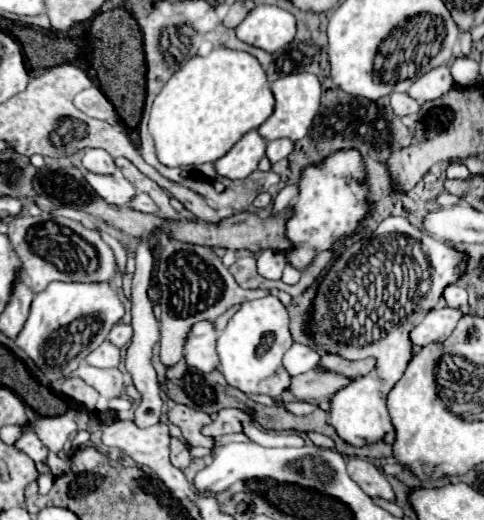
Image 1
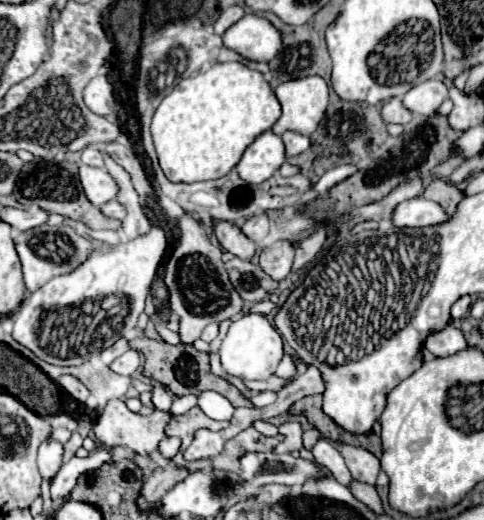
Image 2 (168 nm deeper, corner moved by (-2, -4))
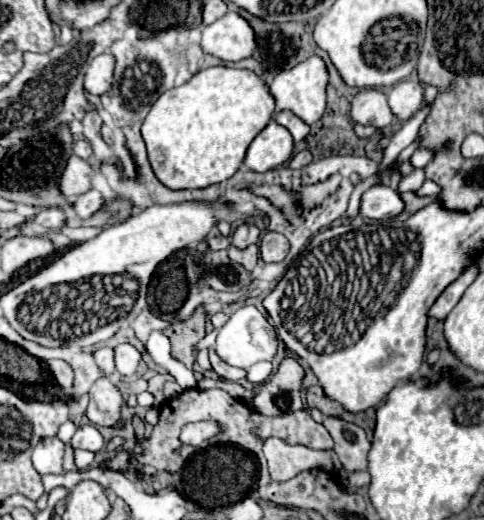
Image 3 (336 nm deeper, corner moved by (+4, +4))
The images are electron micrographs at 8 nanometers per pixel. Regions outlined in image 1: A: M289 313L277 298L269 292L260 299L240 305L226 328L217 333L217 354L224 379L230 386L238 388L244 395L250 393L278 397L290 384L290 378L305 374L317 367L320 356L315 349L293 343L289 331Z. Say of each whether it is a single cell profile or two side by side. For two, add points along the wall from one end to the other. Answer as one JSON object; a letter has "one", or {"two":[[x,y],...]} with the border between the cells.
{"A":{"two":[[293,343],[282,354],[281,358],[283,368],[290,377]]}}

